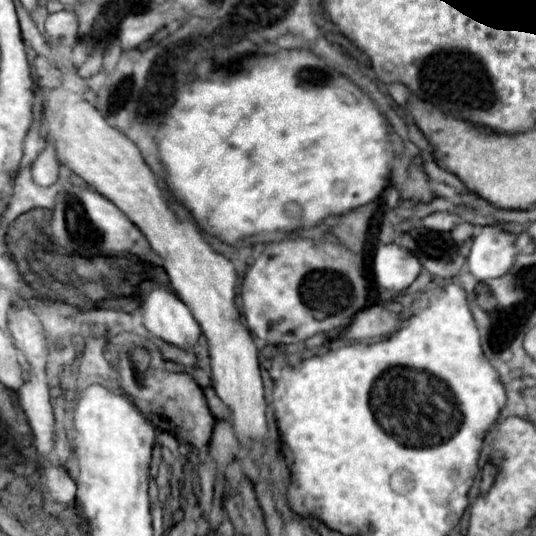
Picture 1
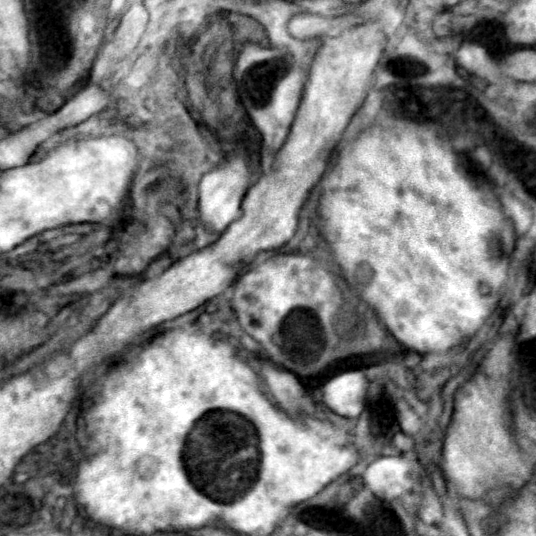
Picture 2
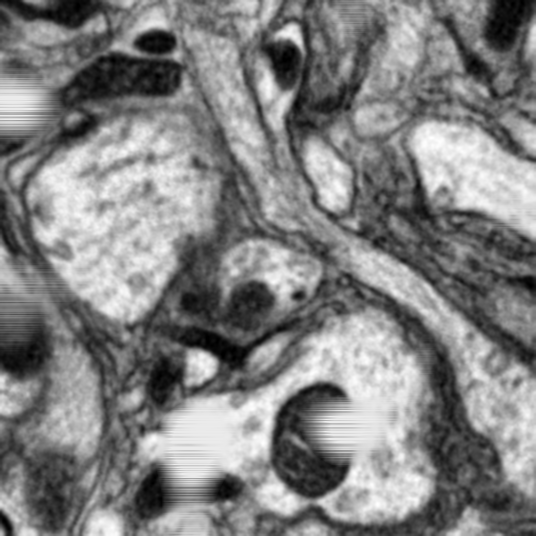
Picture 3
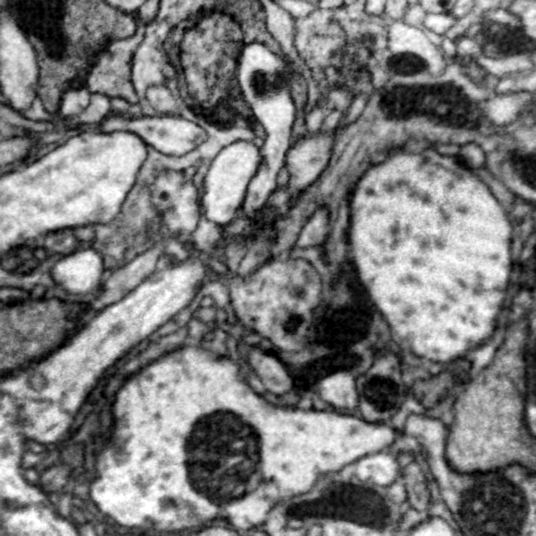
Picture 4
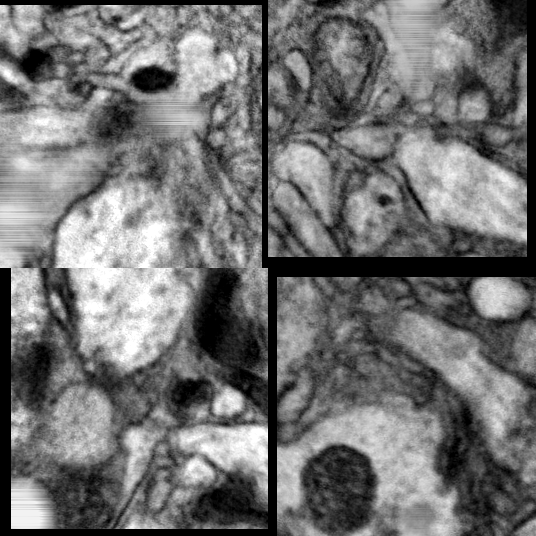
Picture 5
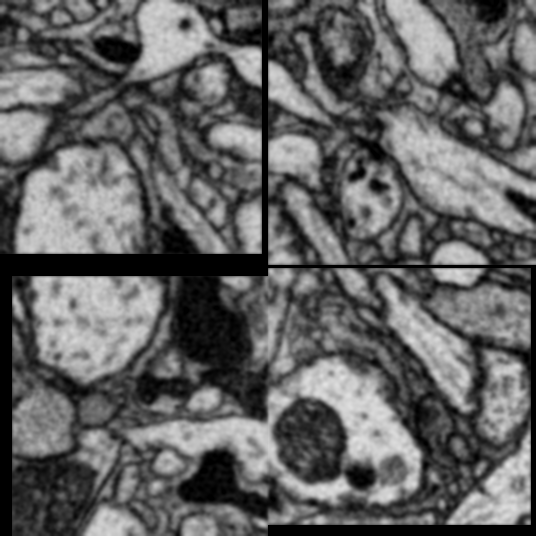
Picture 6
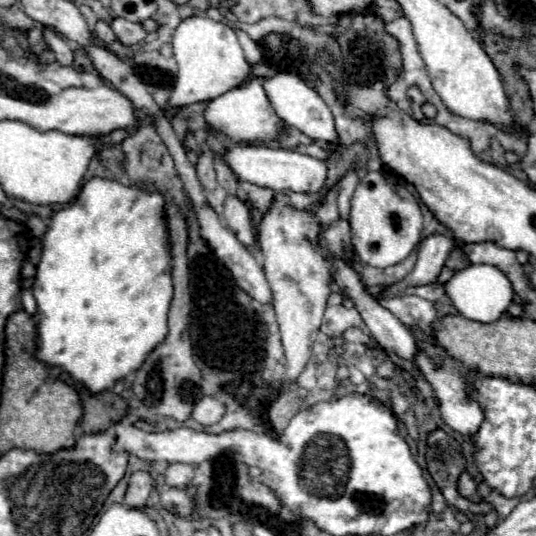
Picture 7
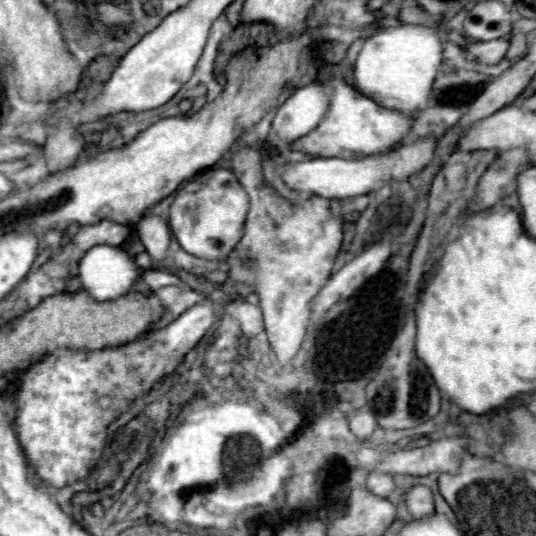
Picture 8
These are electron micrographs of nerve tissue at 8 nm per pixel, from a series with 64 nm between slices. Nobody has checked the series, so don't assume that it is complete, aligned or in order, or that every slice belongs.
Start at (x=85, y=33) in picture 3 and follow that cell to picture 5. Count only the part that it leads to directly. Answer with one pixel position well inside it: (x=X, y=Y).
(x=99, y=57)

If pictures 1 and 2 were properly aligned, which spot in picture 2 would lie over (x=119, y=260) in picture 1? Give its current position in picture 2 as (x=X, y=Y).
(x=250, y=128)

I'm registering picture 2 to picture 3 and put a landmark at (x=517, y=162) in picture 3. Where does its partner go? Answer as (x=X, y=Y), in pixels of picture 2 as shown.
(x=25, y=171)

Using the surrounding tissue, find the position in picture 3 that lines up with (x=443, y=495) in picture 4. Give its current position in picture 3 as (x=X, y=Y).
(x=99, y=474)

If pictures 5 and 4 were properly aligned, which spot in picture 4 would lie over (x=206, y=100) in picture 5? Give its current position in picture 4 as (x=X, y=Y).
(x=351, y=85)

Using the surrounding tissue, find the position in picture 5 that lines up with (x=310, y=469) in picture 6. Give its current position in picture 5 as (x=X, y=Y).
(x=334, y=516)

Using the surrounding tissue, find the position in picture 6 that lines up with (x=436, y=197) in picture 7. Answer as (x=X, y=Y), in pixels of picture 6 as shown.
(x=414, y=170)

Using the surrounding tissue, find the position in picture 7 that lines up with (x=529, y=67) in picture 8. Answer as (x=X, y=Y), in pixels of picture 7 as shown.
(x=90, y=44)

